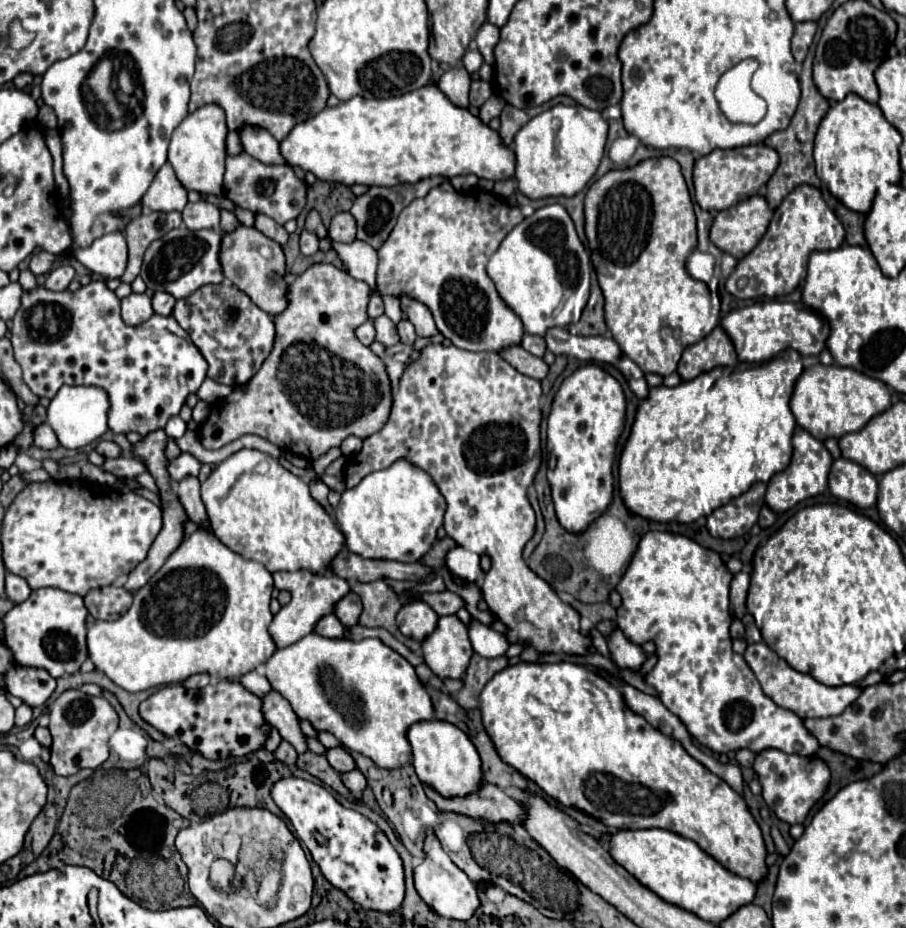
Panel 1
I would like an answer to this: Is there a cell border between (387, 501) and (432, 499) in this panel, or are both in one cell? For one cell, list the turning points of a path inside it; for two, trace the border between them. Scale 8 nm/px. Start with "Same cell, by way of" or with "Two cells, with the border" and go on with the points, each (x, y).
Same cell, by way of (409, 504)

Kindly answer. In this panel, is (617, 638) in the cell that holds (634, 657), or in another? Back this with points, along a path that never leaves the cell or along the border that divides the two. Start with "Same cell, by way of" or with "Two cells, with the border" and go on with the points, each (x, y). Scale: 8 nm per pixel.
Same cell, by way of (625, 648)

